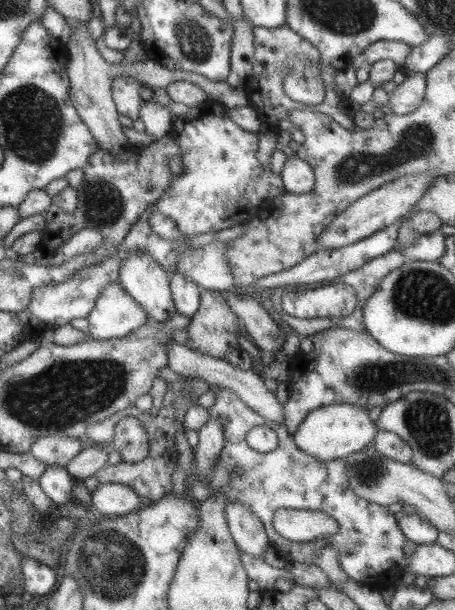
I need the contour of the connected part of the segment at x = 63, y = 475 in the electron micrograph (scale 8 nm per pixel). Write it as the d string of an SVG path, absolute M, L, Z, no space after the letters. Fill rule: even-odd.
M49 465L38 479L41 488L56 504L66 504L73 498L73 487L76 479L69 475L63 465Z

